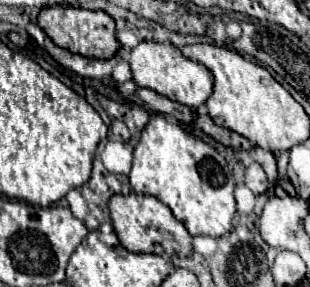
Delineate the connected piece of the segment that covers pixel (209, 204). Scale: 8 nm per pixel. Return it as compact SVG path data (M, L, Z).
M154 114L146 128L142 130L142 138L134 150L134 164L130 172L130 184L138 194L148 194L170 206L176 220L184 224L190 236L226 236L232 230L232 218L236 214L236 200L234 200L234 178L232 170L228 168L222 154L218 154L210 144L202 138L186 132L176 120L166 118L162 114Z

